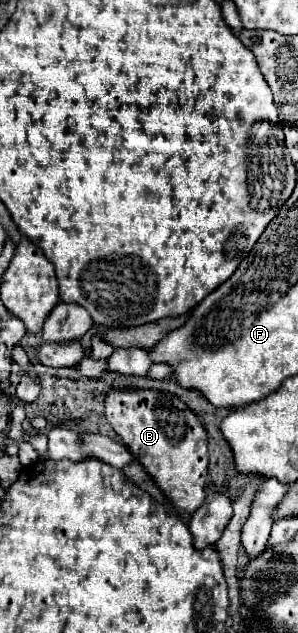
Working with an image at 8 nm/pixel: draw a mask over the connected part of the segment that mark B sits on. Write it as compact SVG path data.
M112 387L104 401L104 415L112 429L122 437L122 443L134 451L138 463L150 471L170 503L178 509L194 513L204 503L204 485L208 479L208 431L202 419L176 395L156 389L120 389Z

